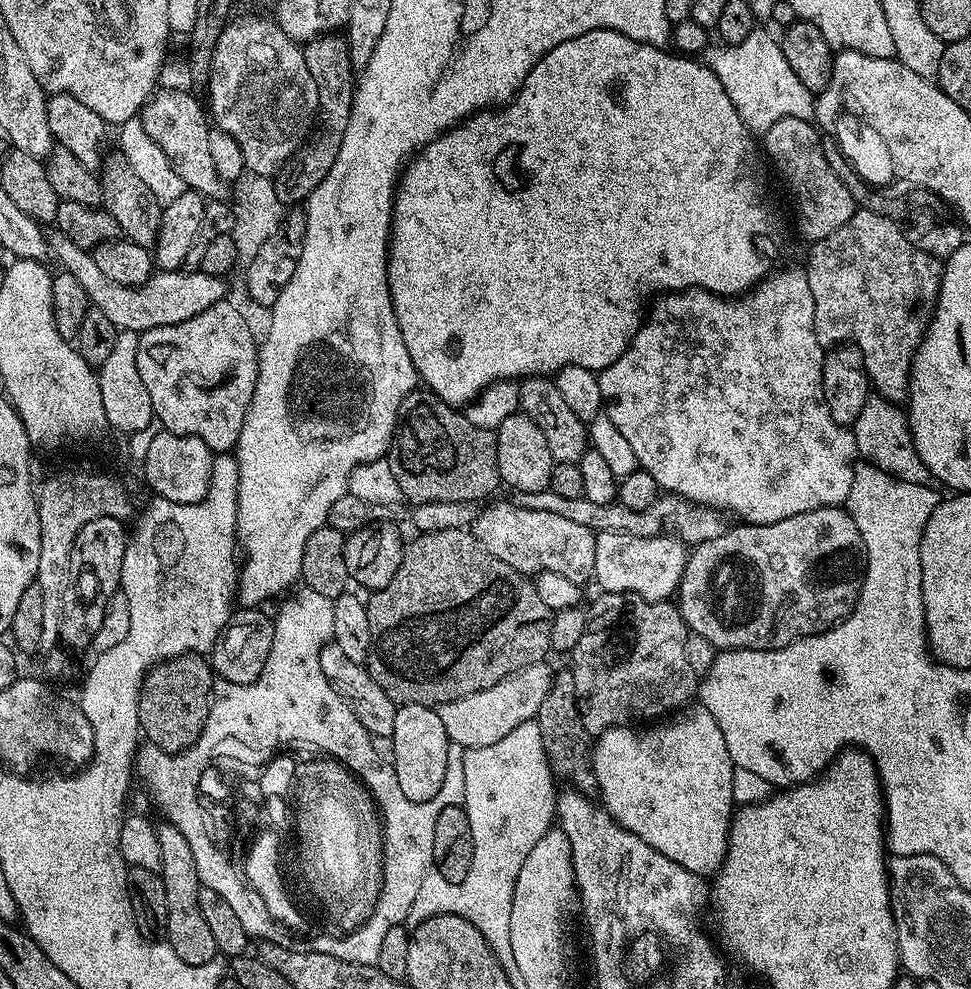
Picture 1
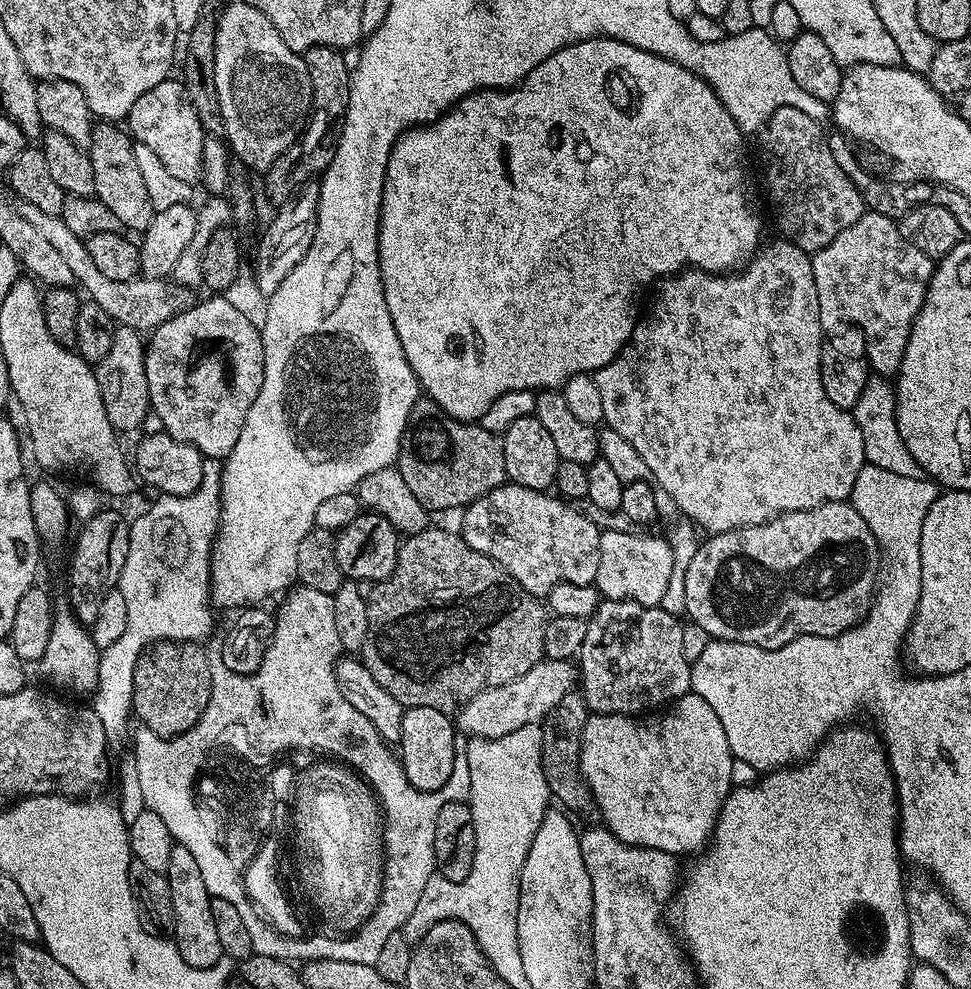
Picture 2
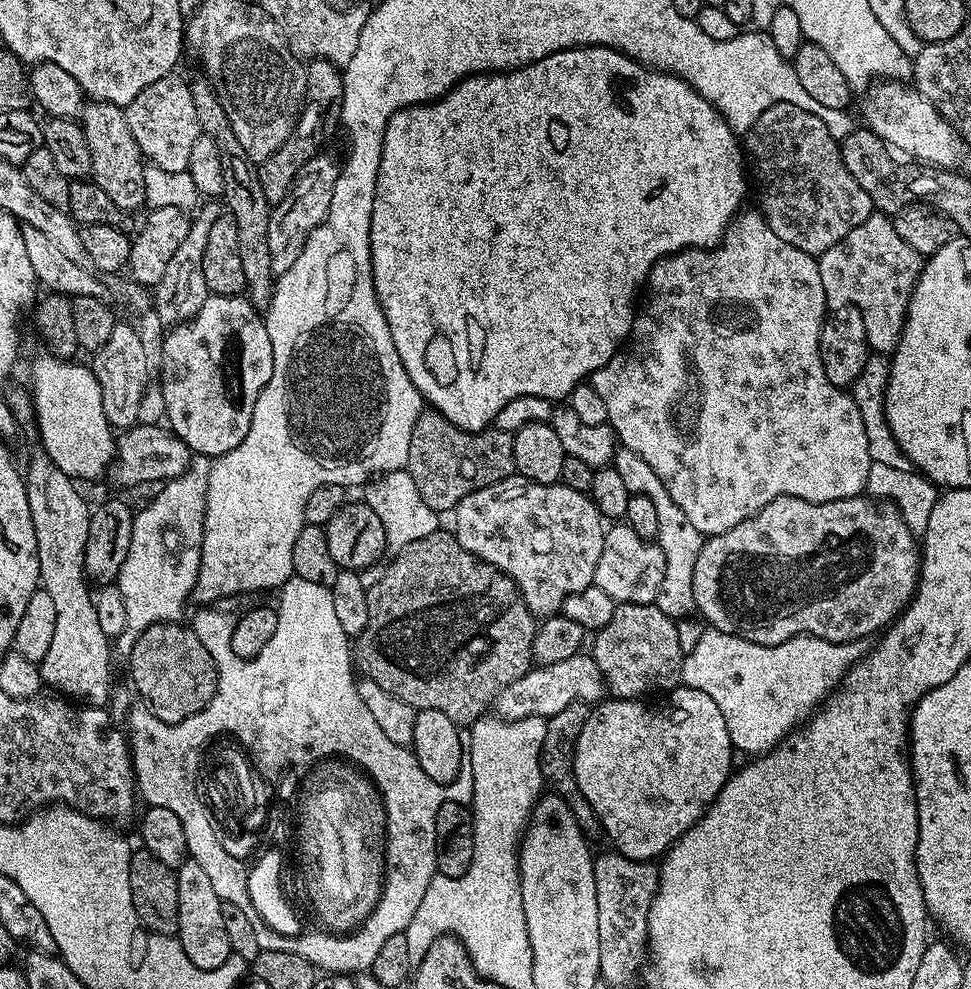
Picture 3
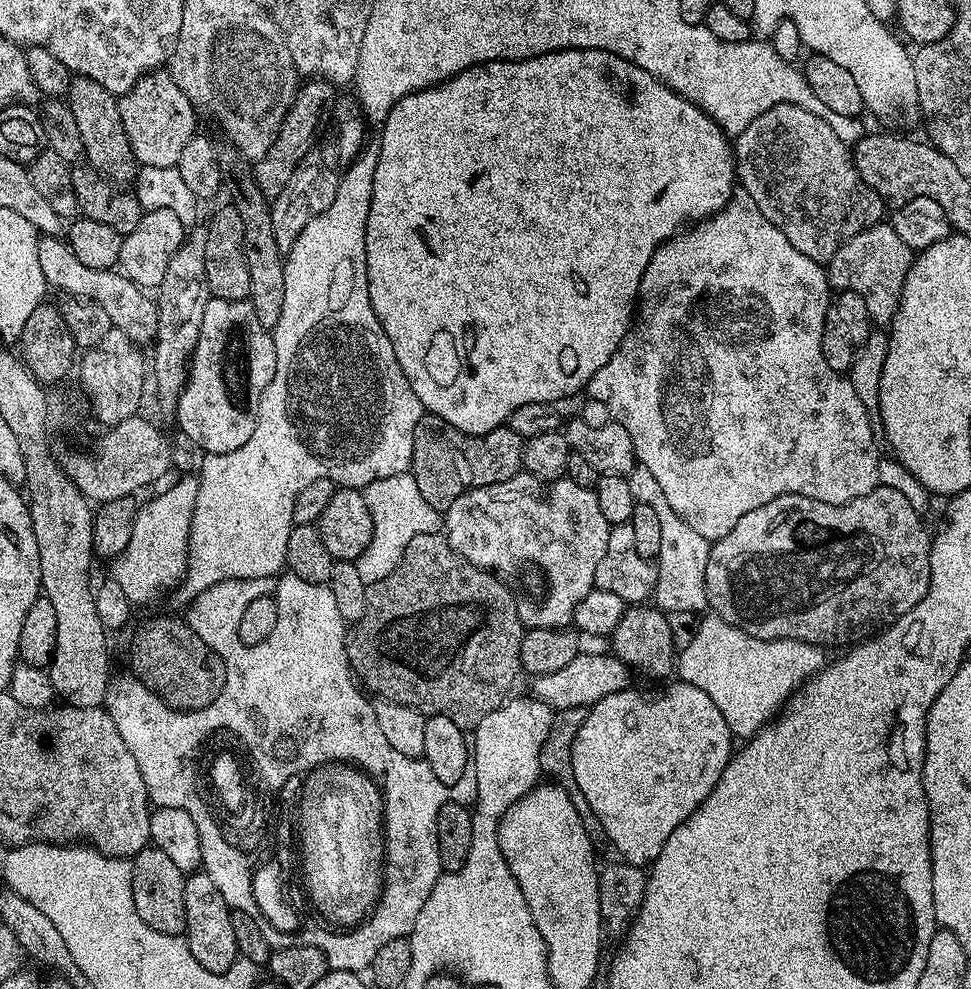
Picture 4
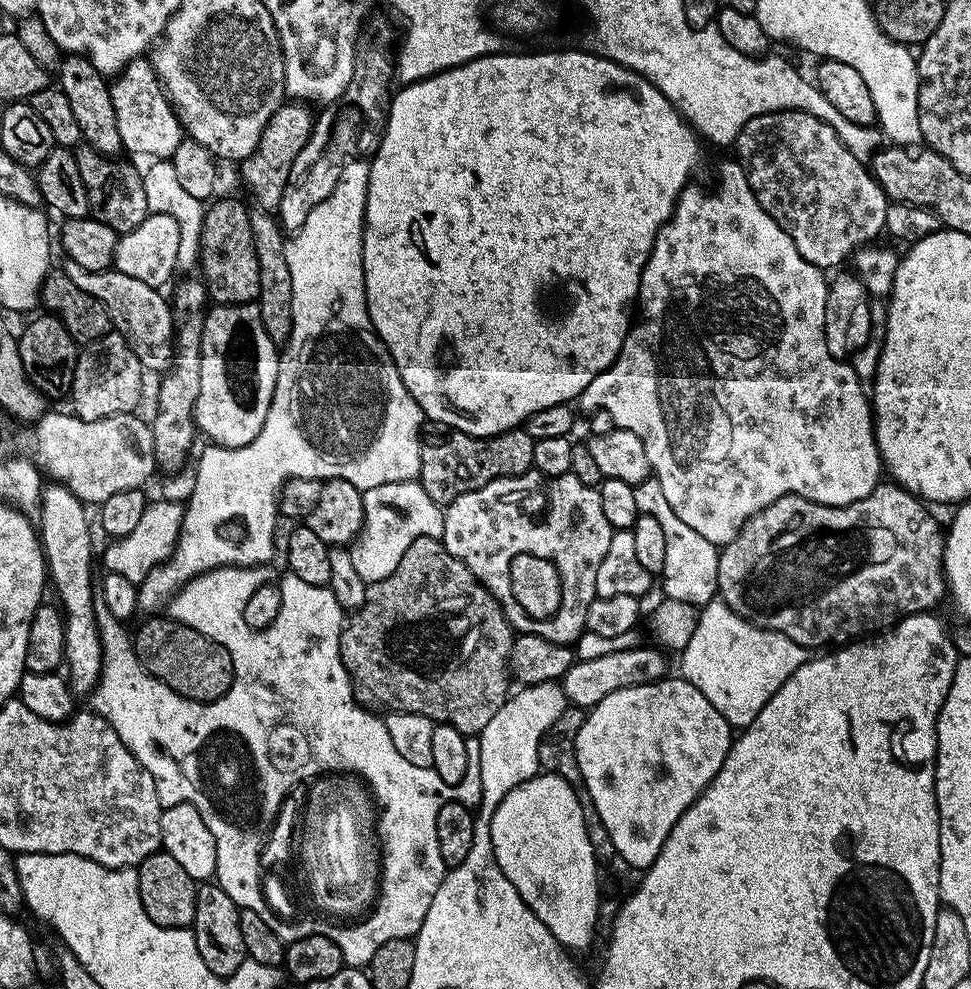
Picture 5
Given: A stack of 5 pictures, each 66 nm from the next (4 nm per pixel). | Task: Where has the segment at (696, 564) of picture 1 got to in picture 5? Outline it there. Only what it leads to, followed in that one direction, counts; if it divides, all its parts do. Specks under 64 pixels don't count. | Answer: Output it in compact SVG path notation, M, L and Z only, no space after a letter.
M881 482L876 485L866 498L858 498L858 502L850 502L846 506L826 506L801 496L783 496L778 498L766 510L754 514L742 526L742 530L729 544L720 548L718 558L718 576L716 591L719 599L732 612L736 612L743 620L756 624L759 628L772 628L775 632L786 634L794 642L809 650L824 650L829 646L843 646L857 638L867 638L889 626L896 624L905 616L913 616L919 612L935 609L935 604L946 596L946 573L944 570L944 537L945 529L931 516L929 505L919 496L913 496L895 482Z

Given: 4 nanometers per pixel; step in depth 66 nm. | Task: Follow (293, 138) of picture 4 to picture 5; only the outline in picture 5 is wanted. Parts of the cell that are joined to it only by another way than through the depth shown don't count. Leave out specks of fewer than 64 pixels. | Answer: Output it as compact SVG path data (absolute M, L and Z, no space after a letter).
M303 102L281 104L270 122L266 122L266 130L262 130L262 138L254 154L250 154L239 165L240 176L259 207L265 210L279 209L282 190L286 190L286 178L290 178L290 166L294 166L294 158L298 158L302 146L306 146L313 123L313 109Z

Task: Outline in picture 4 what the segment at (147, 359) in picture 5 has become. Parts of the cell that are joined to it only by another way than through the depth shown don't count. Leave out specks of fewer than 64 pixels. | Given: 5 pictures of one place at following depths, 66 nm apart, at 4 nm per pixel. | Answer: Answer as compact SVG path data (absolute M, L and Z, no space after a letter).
M41 235L38 242L39 265L45 275L49 289L57 288L64 296L88 296L110 314L113 328L122 330L130 339L141 346L151 345L158 330L158 310L155 299L145 289L139 288L130 278L126 278L119 270L94 270L90 266L82 266L78 258L74 258L74 250L60 236Z

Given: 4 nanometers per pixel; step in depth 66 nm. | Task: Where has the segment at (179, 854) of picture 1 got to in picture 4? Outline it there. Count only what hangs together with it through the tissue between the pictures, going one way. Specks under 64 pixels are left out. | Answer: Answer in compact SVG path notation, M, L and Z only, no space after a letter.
M197 870L185 875L186 882L186 930L184 936L190 946L190 954L198 958L198 966L211 972L225 972L240 956L238 942L234 942L233 909L210 879L210 874Z

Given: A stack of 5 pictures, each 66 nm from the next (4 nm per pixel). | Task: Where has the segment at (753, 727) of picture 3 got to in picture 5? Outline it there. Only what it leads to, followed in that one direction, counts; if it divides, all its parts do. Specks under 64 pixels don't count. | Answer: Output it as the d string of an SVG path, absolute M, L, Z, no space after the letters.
M717 598L699 609L694 634L678 658L680 658L679 675L688 680L690 686L698 686L698 690L706 694L710 706L714 706L714 710L718 710L718 714L722 714L733 729L743 730L750 722L754 722L758 710L766 706L770 697L778 694L786 678L790 678L790 674L794 674L798 666L802 666L810 659L810 652L798 642L786 638L786 634L775 632L772 628L759 628L756 624L743 620L739 614L732 612L730 606L726 606L723 600Z

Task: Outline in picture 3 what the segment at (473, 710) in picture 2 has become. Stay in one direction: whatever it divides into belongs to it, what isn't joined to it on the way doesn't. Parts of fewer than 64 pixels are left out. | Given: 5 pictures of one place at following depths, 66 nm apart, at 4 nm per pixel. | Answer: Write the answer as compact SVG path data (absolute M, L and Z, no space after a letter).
M581 654L566 658L566 662L541 664L528 669L528 673L518 682L510 682L506 690L496 695L494 712L501 720L517 720L527 716L550 717L566 706L581 702L599 702L605 699L604 675L598 670L591 654Z

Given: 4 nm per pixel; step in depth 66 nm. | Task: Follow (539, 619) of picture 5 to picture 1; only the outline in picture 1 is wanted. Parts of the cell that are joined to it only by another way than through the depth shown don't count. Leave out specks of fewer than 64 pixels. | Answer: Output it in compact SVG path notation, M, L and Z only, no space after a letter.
M519 502L491 504L484 506L489 508L481 507L477 511L470 531L487 552L494 554L494 558L502 558L502 562L525 574L553 572L581 586L593 579L596 533L579 522L570 522L570 518L562 518L562 514L530 510Z

